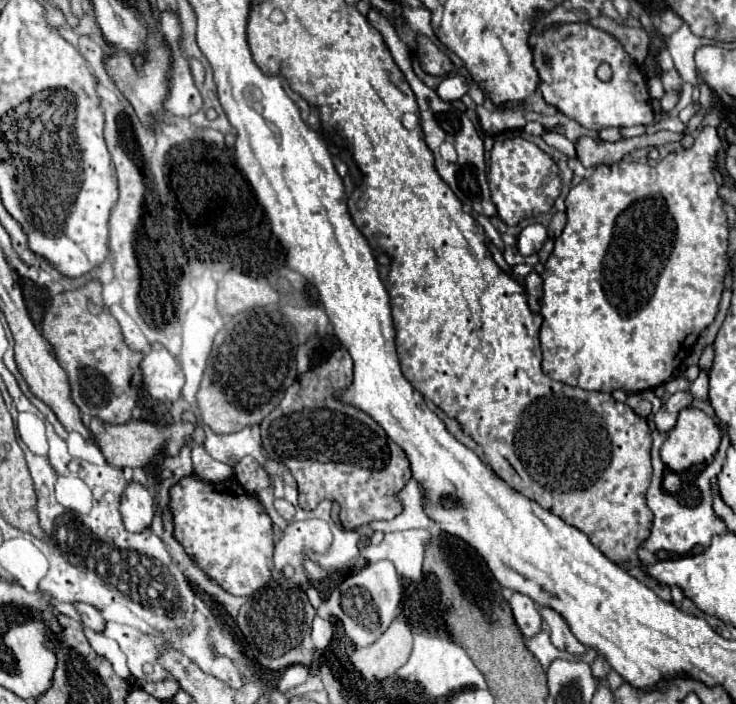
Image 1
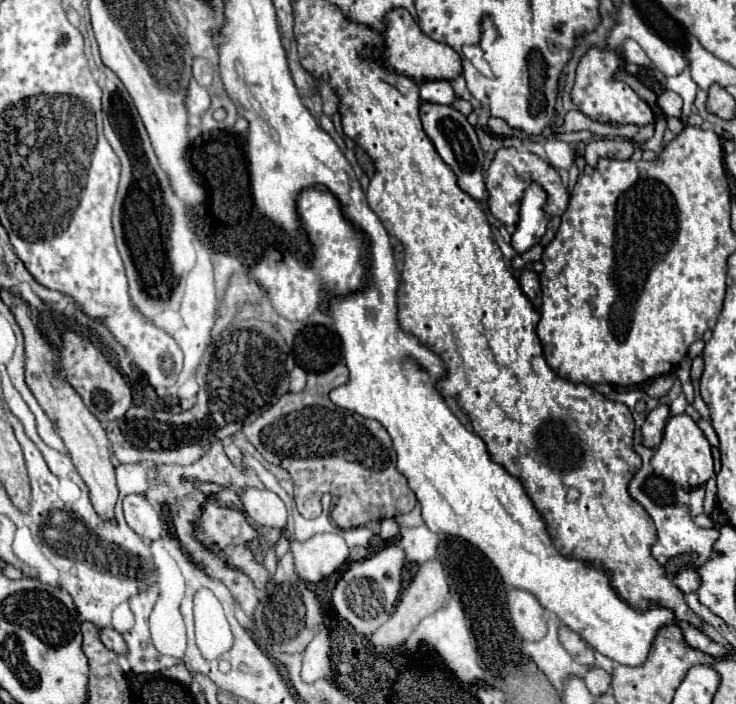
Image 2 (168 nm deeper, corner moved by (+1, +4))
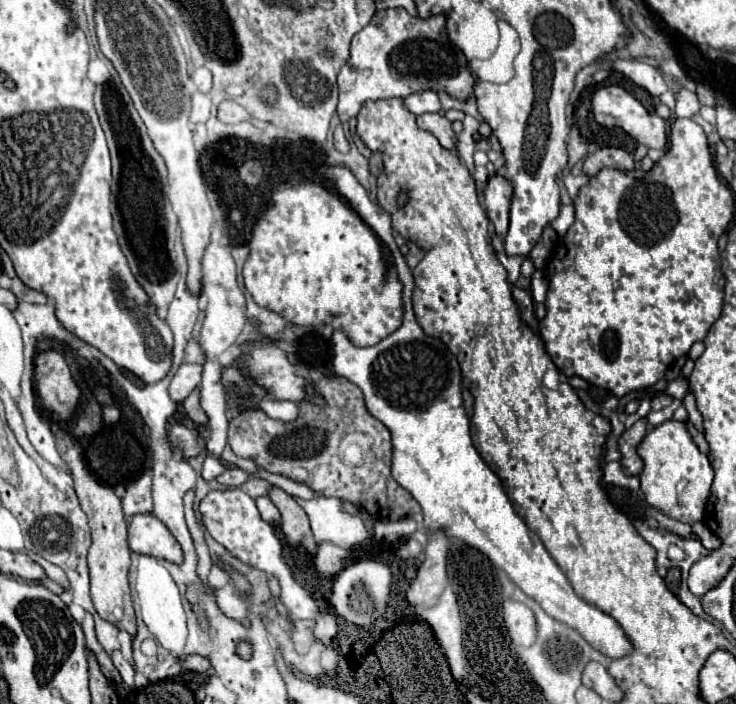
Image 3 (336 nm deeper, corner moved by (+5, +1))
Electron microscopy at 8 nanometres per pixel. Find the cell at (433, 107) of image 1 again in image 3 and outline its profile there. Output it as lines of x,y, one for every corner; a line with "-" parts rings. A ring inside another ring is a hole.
440,112
422,114
422,116
418,116
418,126
426,132
432,132
446,150
452,150
452,152
456,150
458,136
452,130
452,122
444,114
440,114

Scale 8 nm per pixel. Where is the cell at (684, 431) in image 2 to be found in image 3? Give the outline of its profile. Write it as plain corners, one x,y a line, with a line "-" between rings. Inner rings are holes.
668,420
652,428
646,434
644,442
638,446
638,454
644,460
644,470
640,474
642,482
640,488
644,492
646,502
676,520
690,524
698,522
704,514
704,506
714,480
714,470
710,466
708,456
702,454
694,444
686,424
678,420

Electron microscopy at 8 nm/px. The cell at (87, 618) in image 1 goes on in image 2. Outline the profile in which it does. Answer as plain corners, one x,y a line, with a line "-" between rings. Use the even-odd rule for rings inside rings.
114,629
100,631
100,639
116,655
126,655
128,653
128,647
126,647
126,643
124,643
124,639
122,639
122,635
118,631
114,631

